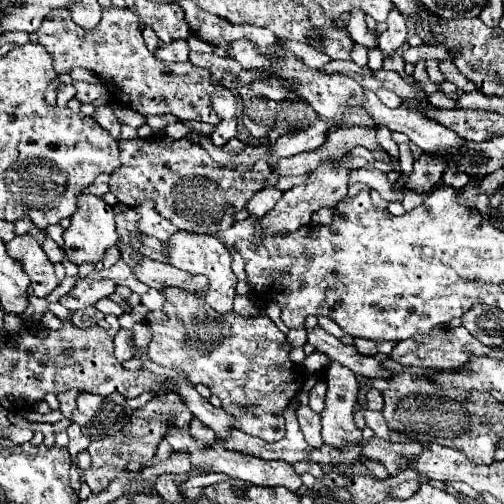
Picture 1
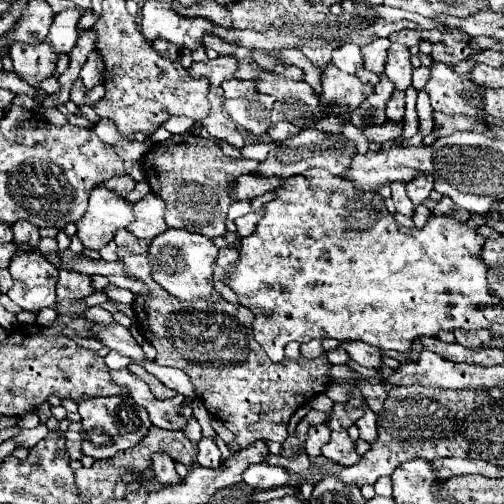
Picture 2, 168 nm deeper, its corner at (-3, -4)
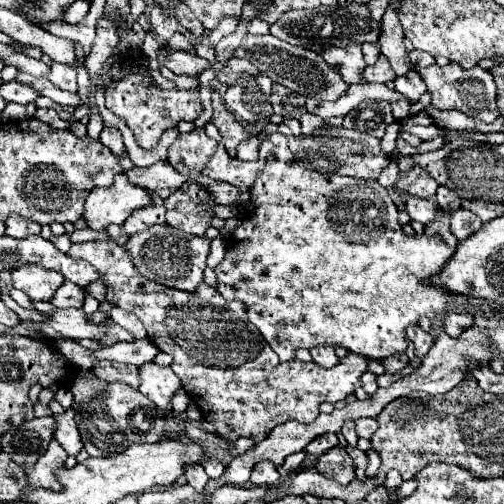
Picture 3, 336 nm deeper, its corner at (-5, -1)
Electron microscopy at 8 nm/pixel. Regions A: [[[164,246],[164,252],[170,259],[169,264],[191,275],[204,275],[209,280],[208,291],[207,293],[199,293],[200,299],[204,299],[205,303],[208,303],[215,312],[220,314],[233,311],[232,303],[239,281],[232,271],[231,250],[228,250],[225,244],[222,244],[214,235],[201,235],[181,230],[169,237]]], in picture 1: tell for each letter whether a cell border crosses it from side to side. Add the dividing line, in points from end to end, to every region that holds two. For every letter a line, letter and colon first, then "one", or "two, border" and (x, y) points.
A: one

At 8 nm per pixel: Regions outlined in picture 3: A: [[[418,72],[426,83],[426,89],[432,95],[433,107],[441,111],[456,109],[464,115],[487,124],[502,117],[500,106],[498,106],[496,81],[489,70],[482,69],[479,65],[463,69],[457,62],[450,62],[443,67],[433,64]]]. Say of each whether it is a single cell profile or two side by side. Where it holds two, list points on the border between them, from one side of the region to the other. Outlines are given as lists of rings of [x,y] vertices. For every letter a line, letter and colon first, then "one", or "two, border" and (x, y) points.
A: one

